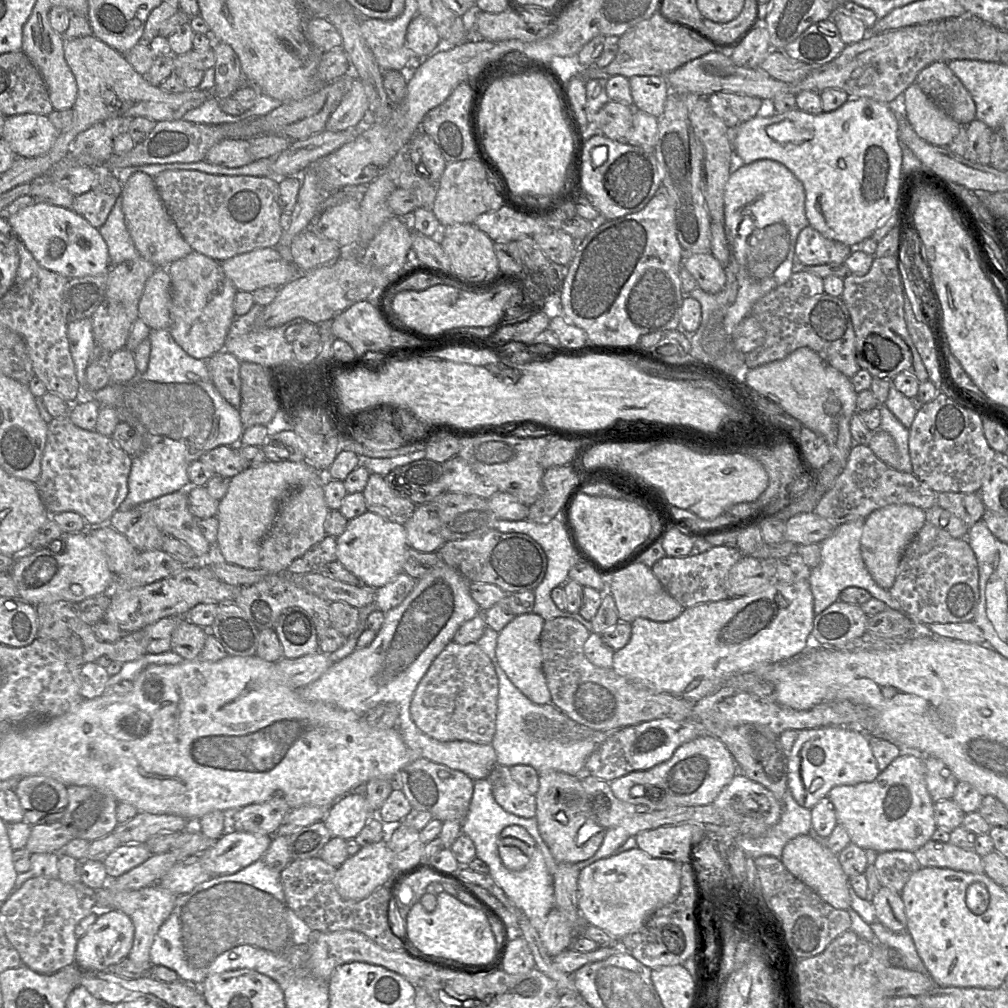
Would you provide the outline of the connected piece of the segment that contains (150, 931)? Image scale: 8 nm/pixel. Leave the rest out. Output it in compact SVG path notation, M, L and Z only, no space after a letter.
M153 884L138 890L120 891L111 897L110 909L125 913L133 922L134 940L128 957L137 965L151 965L151 946L159 928L172 913L177 896L181 895L175 895L160 885Z

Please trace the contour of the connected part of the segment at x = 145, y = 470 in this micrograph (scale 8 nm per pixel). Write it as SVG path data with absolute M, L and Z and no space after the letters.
M91 318L69 323L67 336L79 383L77 402L95 400L100 404L100 407L113 408L117 412L120 422L125 422L133 427L145 440L144 451L140 455L132 457L128 477L129 490L119 510L129 510L140 503L189 488L188 467L193 461L199 460L203 454L216 447L238 445L244 432L239 410L227 402L214 386L206 360L196 359L188 355L175 342L169 328L151 330L149 335L151 353L145 372L137 373L135 377L124 383L110 382L97 391L89 388L86 378L86 369L90 364L90 356L96 345Z

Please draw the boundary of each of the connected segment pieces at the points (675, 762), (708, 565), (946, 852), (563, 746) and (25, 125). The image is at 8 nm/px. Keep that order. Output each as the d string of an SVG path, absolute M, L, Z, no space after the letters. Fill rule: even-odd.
M699 736L677 748L669 760L648 770L632 771L609 783L613 794L618 799L634 805L639 812L651 812L676 806L711 804L738 772L738 765L723 742L712 736ZM636 785L645 787L645 795L633 796L631 794L632 788Z
M716 546L699 555L658 560L651 570L667 592L684 608L729 598L726 579L731 568L742 558L738 548Z
M929 840L913 853L921 867L949 868L973 874L984 873L982 857L974 849Z
M487 626L477 645L490 658L498 678L498 699L495 733L491 742L495 750L497 764L511 767L517 764L532 766L537 772L560 771L573 776L583 774L584 765L588 756L598 744L591 740L560 741L546 734L535 734L537 719L547 719L558 722L562 726L574 726L571 720L551 702L548 704L535 704L529 700L507 677L496 658L496 645L498 633Z
M30 113L8 116L2 138L16 157L34 158L47 153L59 134L47 116Z

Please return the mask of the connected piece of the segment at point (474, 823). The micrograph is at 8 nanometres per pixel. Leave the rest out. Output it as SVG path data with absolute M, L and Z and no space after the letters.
M486 778L474 780L473 794L470 801L468 813L465 819L462 821L462 833L467 835L474 843L476 849L476 857L488 865L489 875L496 884L498 883L500 871L500 863L495 854L495 849L498 850L497 839L499 833L509 825L519 825L524 827L533 837L538 847L542 847L544 853L548 853L553 856L548 845L540 835L536 817L523 818L505 811L494 799L488 780Z

